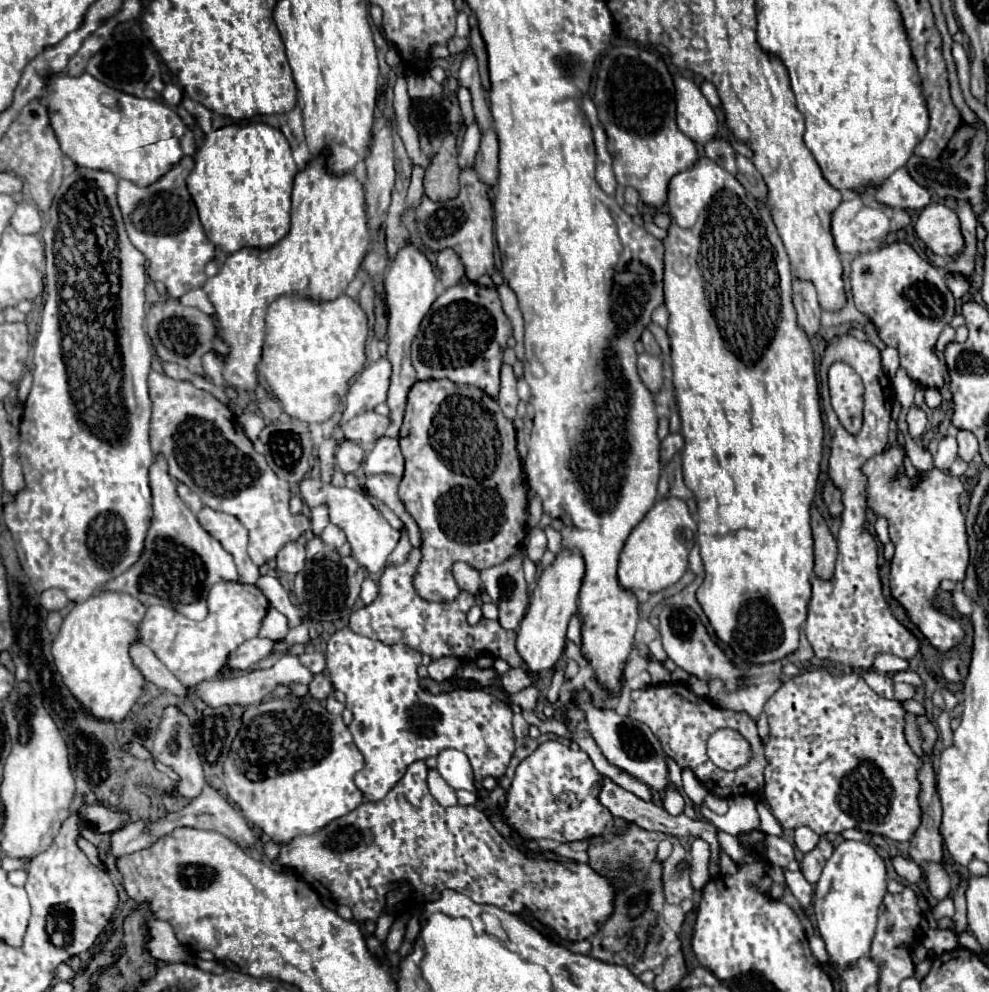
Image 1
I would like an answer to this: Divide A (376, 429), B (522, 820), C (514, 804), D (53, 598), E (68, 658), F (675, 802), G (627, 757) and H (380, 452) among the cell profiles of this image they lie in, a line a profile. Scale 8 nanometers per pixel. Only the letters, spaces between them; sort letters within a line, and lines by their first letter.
A
B C
D
E
F
G
H

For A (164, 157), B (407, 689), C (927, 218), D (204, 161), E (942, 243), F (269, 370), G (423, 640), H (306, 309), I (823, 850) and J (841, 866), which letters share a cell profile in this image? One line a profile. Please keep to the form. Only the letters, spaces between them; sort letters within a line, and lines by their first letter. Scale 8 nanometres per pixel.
A
B
C E
D
F H
G
I
J

